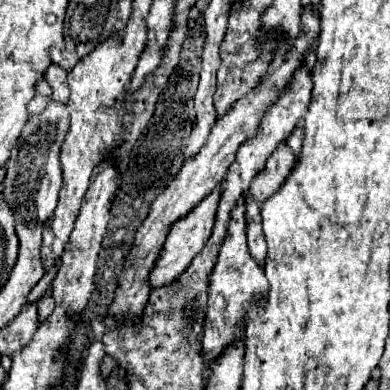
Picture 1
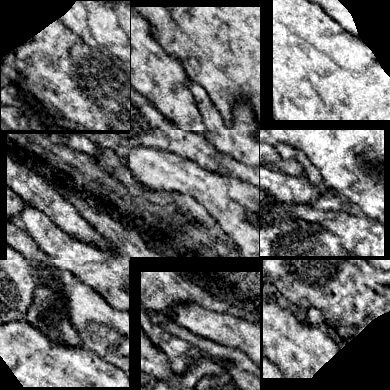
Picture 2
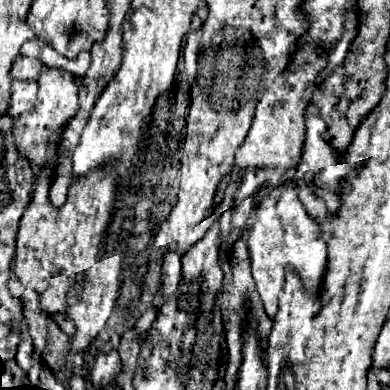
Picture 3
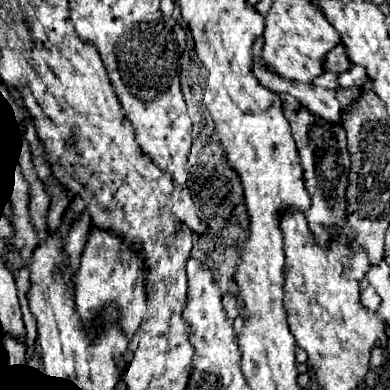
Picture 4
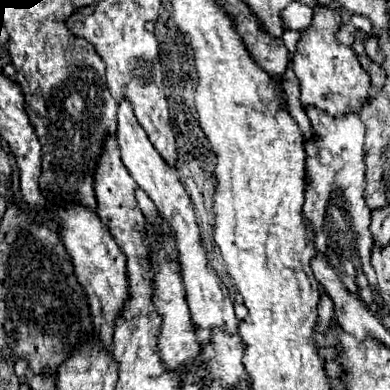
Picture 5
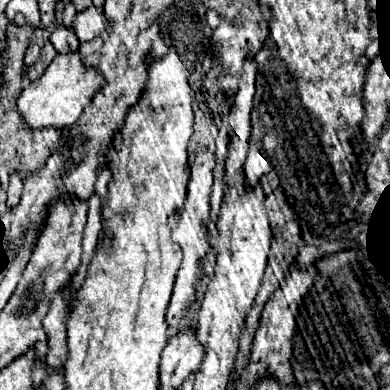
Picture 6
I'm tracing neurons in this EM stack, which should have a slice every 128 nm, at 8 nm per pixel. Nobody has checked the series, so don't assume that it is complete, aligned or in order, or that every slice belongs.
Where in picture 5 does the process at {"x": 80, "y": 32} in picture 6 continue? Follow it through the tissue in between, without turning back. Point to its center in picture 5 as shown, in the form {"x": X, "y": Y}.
{"x": 298, "y": 18}

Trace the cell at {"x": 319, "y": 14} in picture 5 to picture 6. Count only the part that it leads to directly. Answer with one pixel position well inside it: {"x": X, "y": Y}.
{"x": 56, "y": 101}

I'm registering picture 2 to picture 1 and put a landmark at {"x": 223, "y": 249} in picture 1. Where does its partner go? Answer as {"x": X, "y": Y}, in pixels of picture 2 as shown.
{"x": 183, "y": 131}

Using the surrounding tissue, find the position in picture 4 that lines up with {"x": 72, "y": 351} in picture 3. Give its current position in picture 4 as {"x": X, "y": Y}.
{"x": 329, "y": 371}

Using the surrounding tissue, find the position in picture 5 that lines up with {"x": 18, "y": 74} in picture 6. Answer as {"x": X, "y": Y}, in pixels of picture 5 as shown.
{"x": 388, "y": 72}

